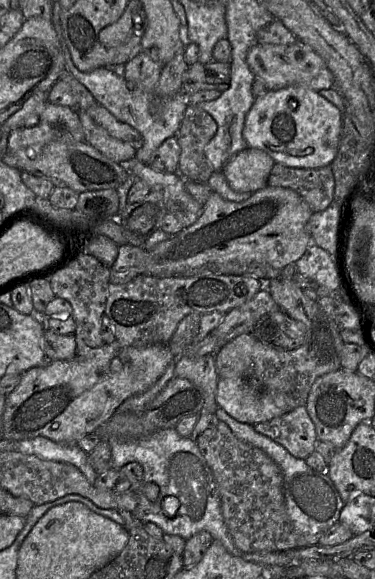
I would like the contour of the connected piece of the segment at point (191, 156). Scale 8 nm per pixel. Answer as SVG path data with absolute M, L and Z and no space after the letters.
M202 90L188 96L185 110L176 138L181 147L178 173L185 179L206 183L213 168L205 157L204 148L217 132L214 118L198 104L219 98L218 90Z

